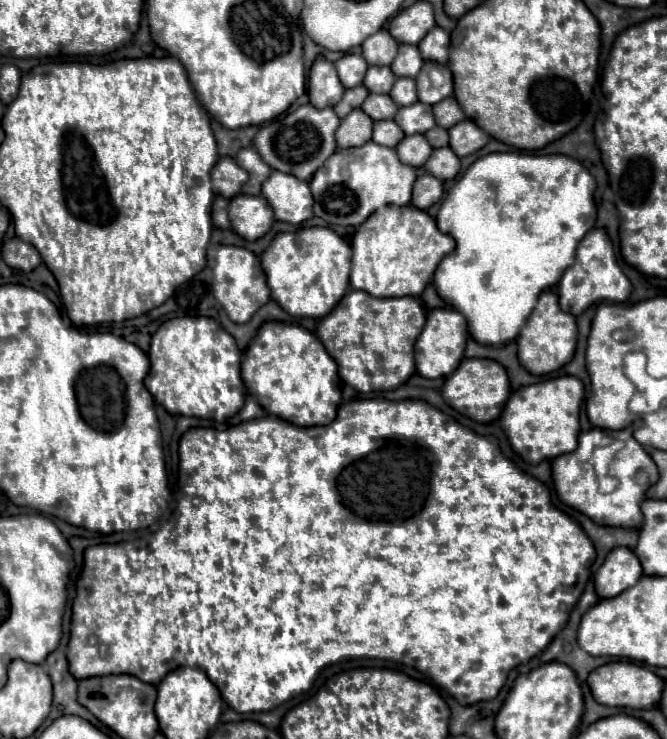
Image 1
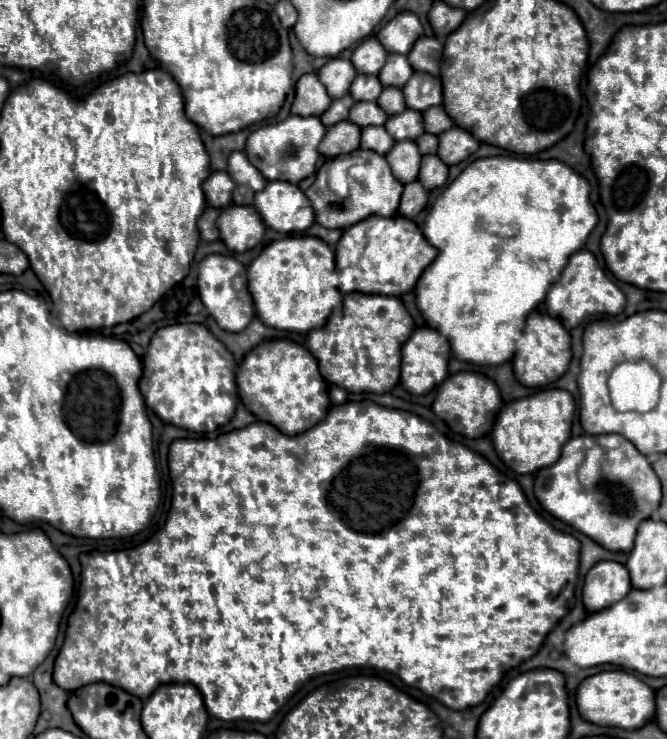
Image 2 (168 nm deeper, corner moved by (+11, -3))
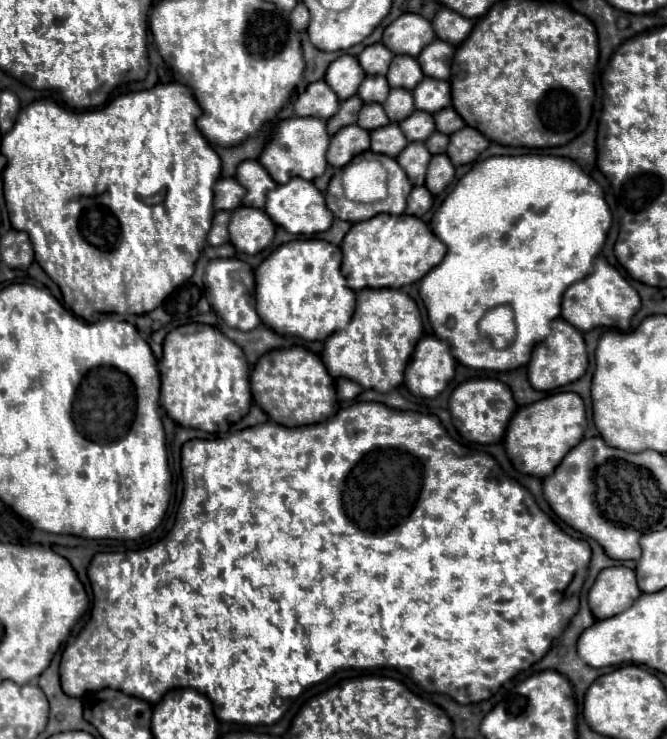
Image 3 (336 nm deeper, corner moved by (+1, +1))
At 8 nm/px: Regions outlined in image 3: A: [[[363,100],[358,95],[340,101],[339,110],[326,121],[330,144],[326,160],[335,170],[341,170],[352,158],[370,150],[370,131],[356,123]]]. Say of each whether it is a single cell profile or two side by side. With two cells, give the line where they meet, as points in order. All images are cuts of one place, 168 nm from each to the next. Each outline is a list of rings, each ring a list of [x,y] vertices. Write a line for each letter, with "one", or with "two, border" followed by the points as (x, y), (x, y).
A: two, border (356, 123), (350, 123), (341, 127), (330, 137)

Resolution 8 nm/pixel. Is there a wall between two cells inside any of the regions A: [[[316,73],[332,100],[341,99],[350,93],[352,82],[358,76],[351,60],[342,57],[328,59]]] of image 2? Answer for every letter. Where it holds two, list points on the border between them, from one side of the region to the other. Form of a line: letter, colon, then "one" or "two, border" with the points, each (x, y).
A: one

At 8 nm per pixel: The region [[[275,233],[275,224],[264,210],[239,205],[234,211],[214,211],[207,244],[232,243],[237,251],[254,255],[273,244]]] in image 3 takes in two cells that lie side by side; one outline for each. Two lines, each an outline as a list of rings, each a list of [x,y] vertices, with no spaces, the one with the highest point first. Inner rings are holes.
[[[239,205],[230,211],[227,227],[230,243],[247,255],[258,254],[273,244],[276,233],[271,217],[250,205]]]
[[[214,211],[212,225],[207,235],[207,244],[210,246],[221,246],[230,243],[227,231],[230,211]]]

